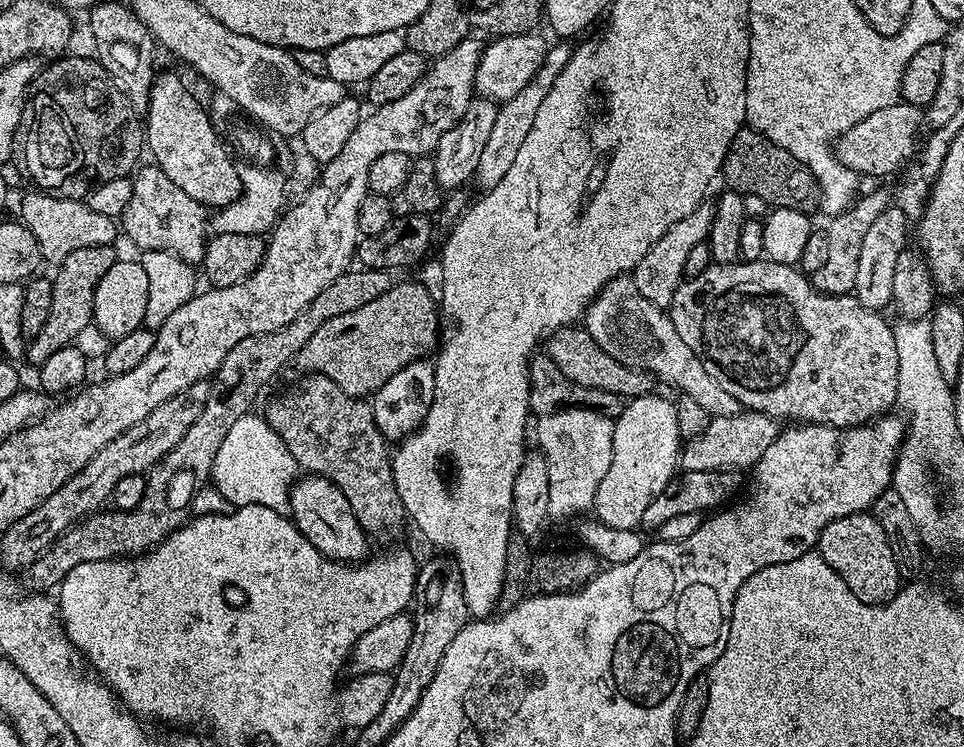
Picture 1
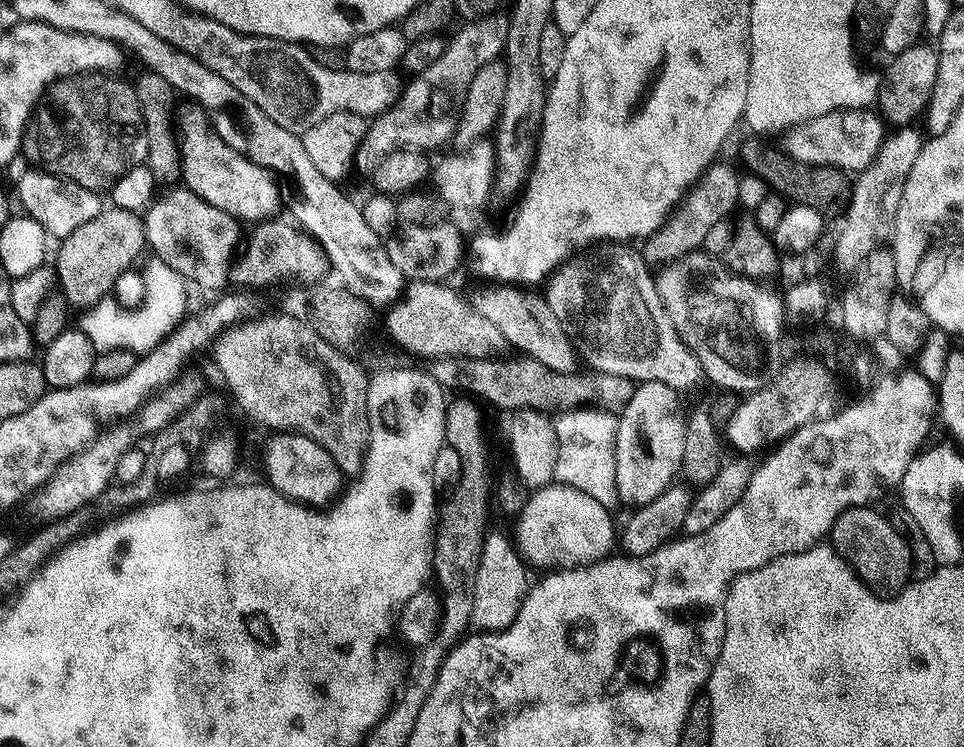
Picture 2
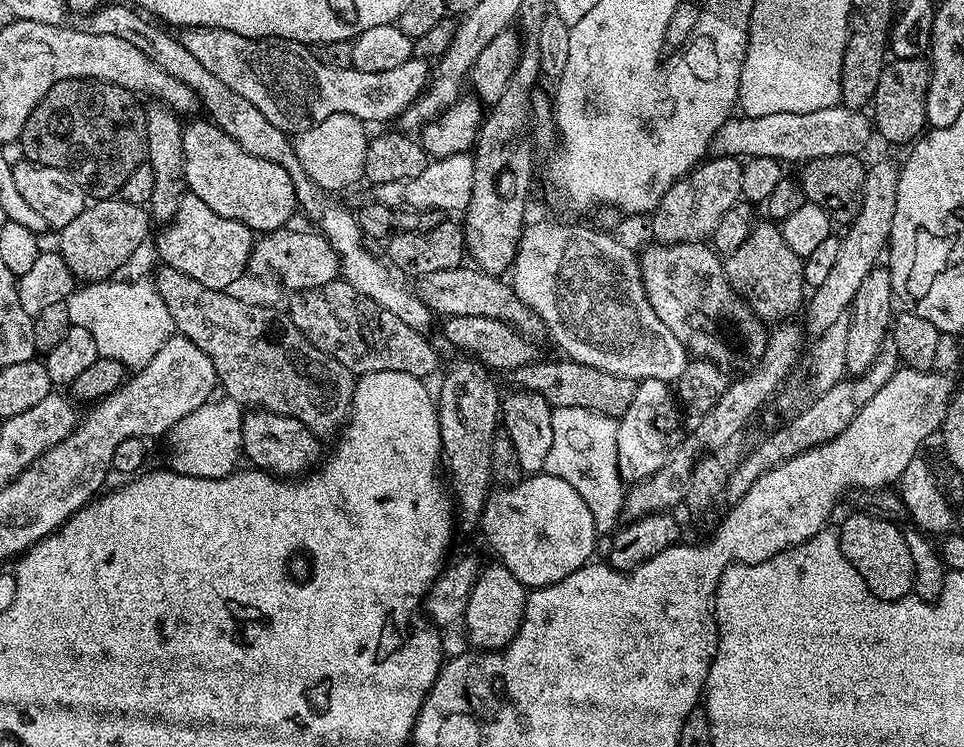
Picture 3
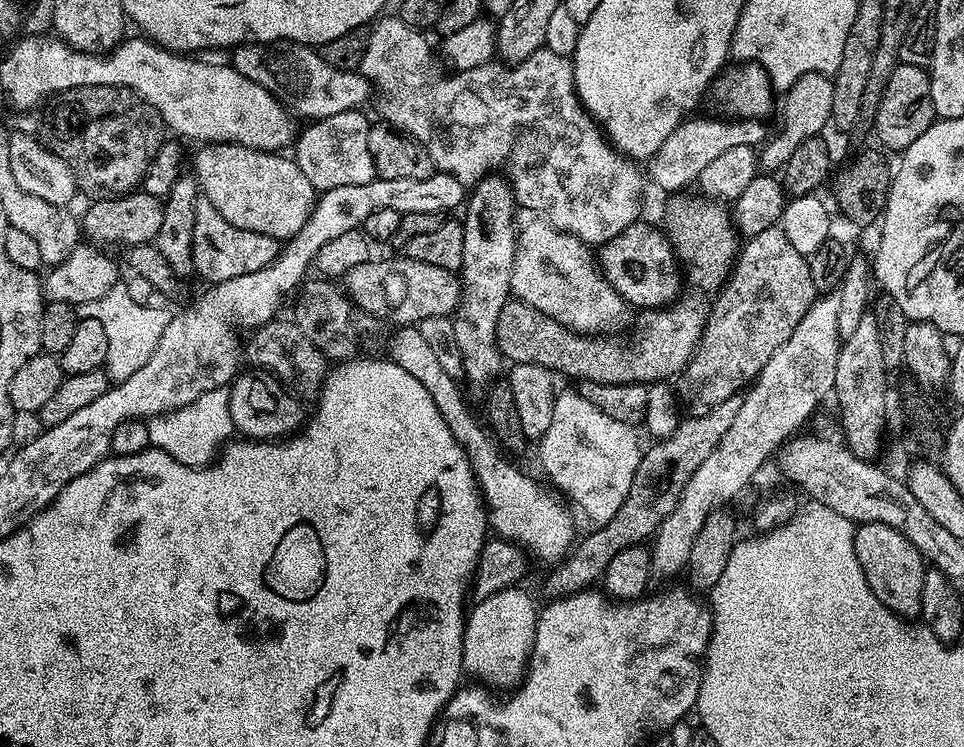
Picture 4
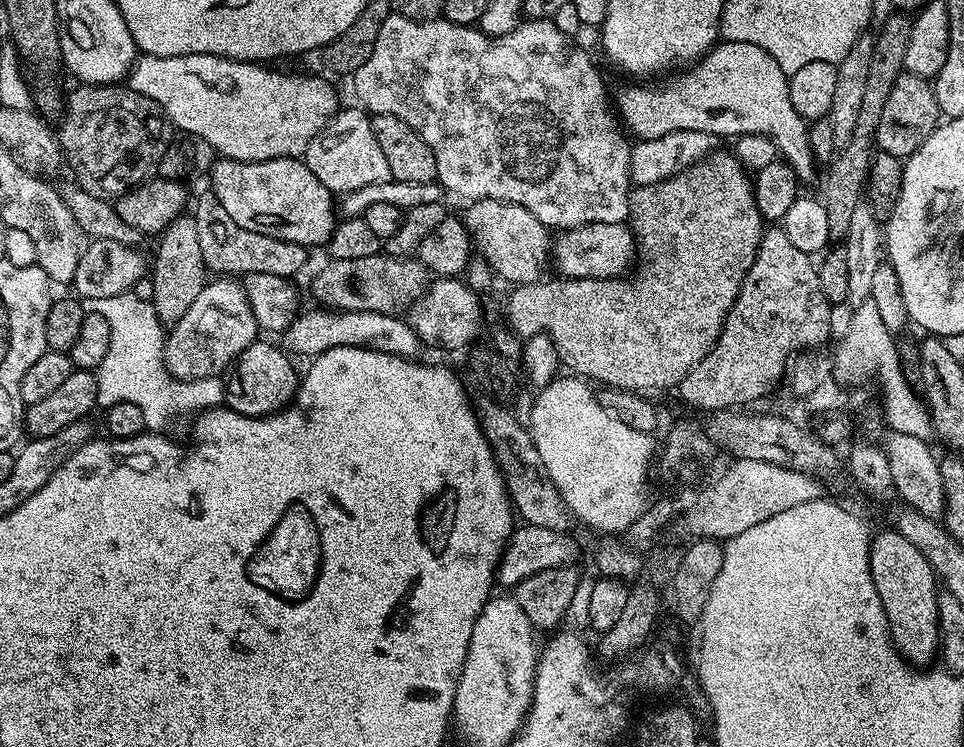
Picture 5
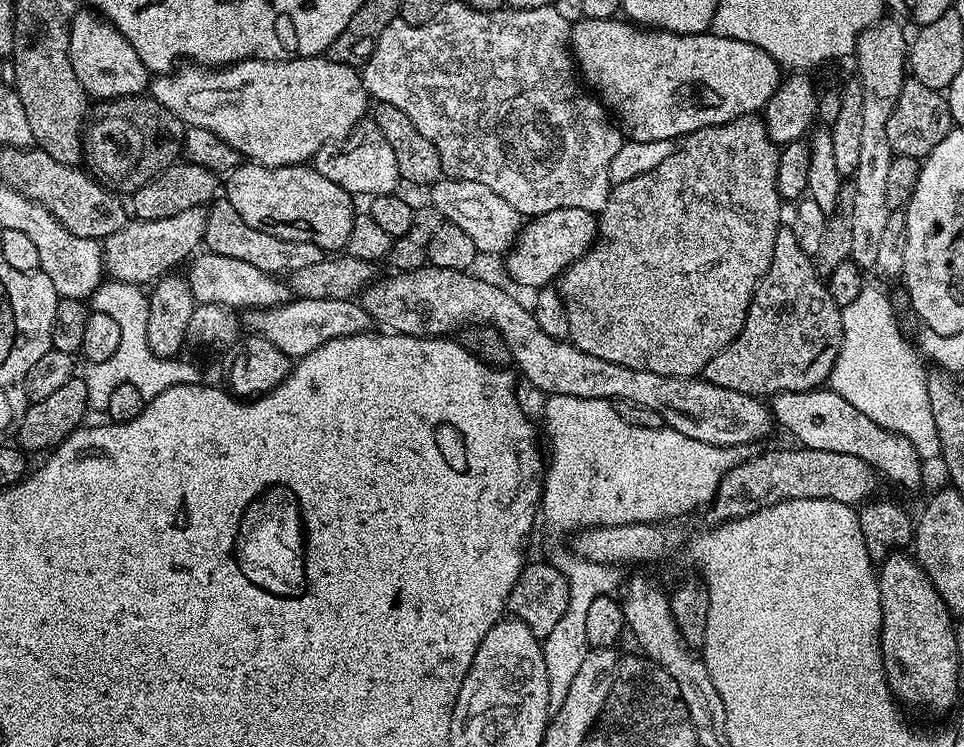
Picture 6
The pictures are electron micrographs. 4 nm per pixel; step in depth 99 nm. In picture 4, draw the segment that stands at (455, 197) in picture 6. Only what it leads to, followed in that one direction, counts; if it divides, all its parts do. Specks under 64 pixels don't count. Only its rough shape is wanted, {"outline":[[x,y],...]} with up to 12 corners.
{"outline":[[516,214],[512,296],[608,338],[634,309],[593,249]]}

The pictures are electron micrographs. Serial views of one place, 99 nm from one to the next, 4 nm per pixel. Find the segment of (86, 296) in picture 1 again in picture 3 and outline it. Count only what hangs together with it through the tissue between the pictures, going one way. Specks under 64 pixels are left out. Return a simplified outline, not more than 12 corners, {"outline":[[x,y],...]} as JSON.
{"outline":[[92,200],[59,229],[73,277],[116,272],[148,236],[150,212]]}

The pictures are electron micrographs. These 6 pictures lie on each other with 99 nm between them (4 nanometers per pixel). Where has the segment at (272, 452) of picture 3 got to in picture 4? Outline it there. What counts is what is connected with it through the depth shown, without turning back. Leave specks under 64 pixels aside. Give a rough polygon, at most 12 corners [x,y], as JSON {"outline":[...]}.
{"outline":[[271,373],[229,387],[233,429],[270,442],[297,433],[303,406]]}

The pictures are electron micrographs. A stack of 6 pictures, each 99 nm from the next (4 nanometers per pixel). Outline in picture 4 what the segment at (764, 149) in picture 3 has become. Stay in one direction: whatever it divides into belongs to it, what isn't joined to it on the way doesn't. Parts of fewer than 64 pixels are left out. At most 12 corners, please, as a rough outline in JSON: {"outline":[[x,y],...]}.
{"outline":[[691,117],[649,159],[667,194],[731,147],[759,147],[758,119]]}

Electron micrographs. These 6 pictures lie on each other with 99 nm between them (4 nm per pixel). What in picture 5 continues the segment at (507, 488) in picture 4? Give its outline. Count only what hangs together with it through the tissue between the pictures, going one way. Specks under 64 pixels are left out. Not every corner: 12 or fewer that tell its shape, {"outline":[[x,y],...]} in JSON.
{"outline":[[301,311],[282,333],[289,353],[338,346],[416,358],[418,334],[399,315]]}

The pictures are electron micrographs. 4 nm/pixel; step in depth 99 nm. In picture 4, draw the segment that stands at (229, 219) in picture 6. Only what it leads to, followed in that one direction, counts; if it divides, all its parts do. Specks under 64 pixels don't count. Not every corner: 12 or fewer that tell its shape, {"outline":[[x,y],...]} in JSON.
{"outline":[[204,195],[192,266],[209,285],[270,266],[281,241],[226,222]]}

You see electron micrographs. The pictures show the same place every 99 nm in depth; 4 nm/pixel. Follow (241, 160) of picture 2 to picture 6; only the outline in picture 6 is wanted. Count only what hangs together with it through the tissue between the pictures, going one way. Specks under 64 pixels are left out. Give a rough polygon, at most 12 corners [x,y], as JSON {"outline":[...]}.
{"outline":[[241,163],[223,195],[246,226],[347,249],[351,192],[314,166]]}

